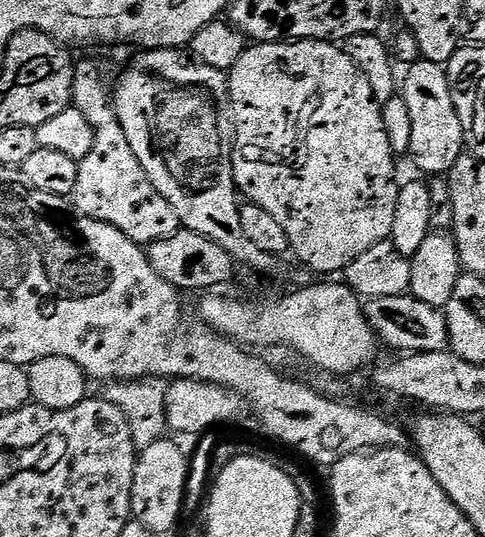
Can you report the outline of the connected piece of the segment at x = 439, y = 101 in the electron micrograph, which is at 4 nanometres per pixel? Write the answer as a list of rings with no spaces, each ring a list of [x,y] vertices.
[[[423,57],[417,58],[417,63],[409,69],[408,72],[403,72],[402,75],[402,97],[406,101],[406,109],[410,109],[410,149],[408,150],[407,158],[412,159],[412,163],[421,171],[422,174],[428,175],[424,177],[444,177],[450,169],[454,169],[454,161],[458,161],[458,157],[465,154],[466,148],[464,145],[464,134],[462,133],[462,121],[458,121],[458,109],[454,109],[454,97],[450,93],[450,81],[448,73],[443,63],[435,63]]]

